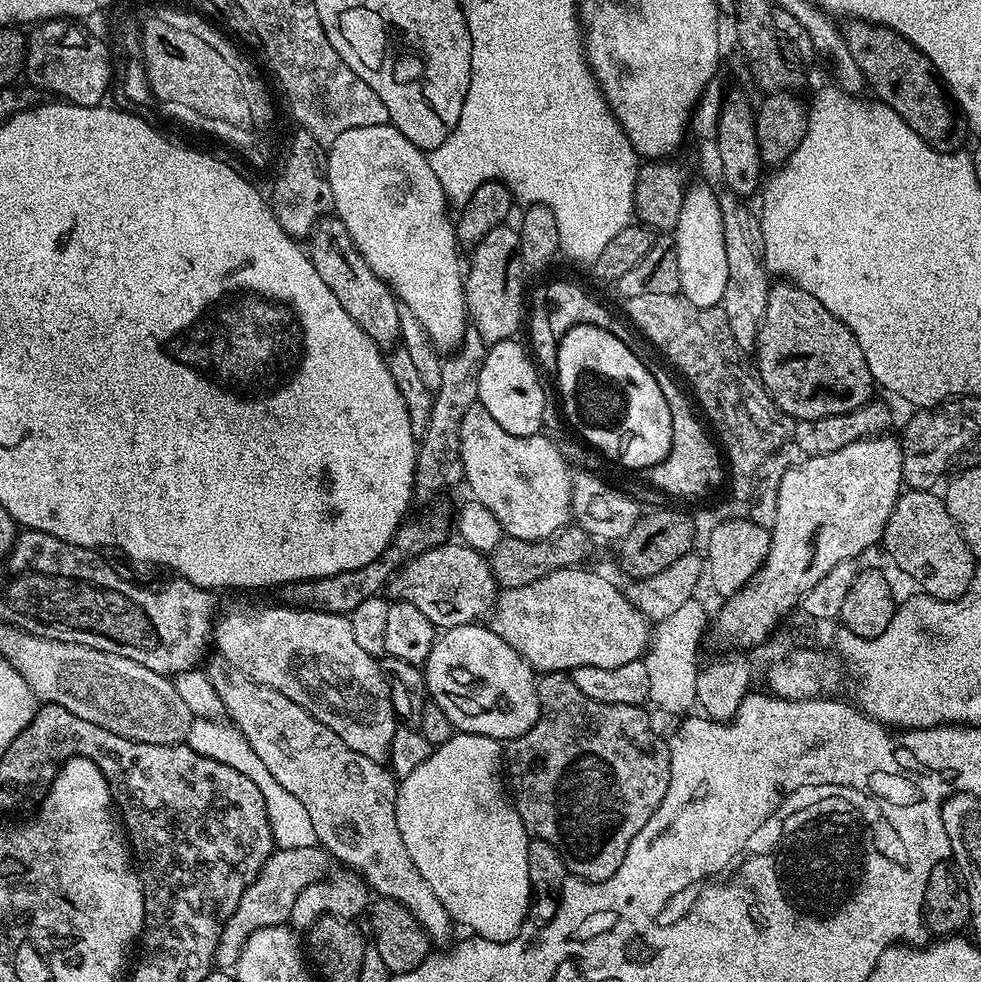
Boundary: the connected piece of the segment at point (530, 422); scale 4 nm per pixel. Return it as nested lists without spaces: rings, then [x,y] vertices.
[[[519,339],[503,340],[491,345],[482,362],[478,376],[478,396],[482,406],[490,410],[494,422],[510,434],[534,436],[544,424],[544,388],[540,385],[541,373],[530,355],[529,349],[519,344]]]

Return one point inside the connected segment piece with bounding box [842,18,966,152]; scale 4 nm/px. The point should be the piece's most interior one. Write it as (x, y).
(904, 79)

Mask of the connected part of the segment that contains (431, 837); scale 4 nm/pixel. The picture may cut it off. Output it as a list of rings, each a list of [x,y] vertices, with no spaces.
[[[460,732],[453,734],[445,744],[435,745],[430,758],[399,781],[396,817],[398,834],[402,834],[410,862],[414,862],[418,874],[430,882],[430,890],[438,894],[438,902],[446,906],[457,925],[465,924],[469,933],[483,940],[511,940],[520,935],[534,892],[526,862],[530,837],[506,787],[506,752],[501,741]]]

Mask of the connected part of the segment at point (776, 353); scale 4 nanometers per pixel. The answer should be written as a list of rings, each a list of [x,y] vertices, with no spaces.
[[[776,282],[769,287],[766,314],[758,330],[754,355],[754,368],[760,383],[768,391],[768,397],[793,421],[815,422],[839,412],[849,412],[873,399],[874,381],[866,366],[866,354],[862,354],[862,346],[854,334],[841,320],[834,318],[814,294],[791,282]]]

